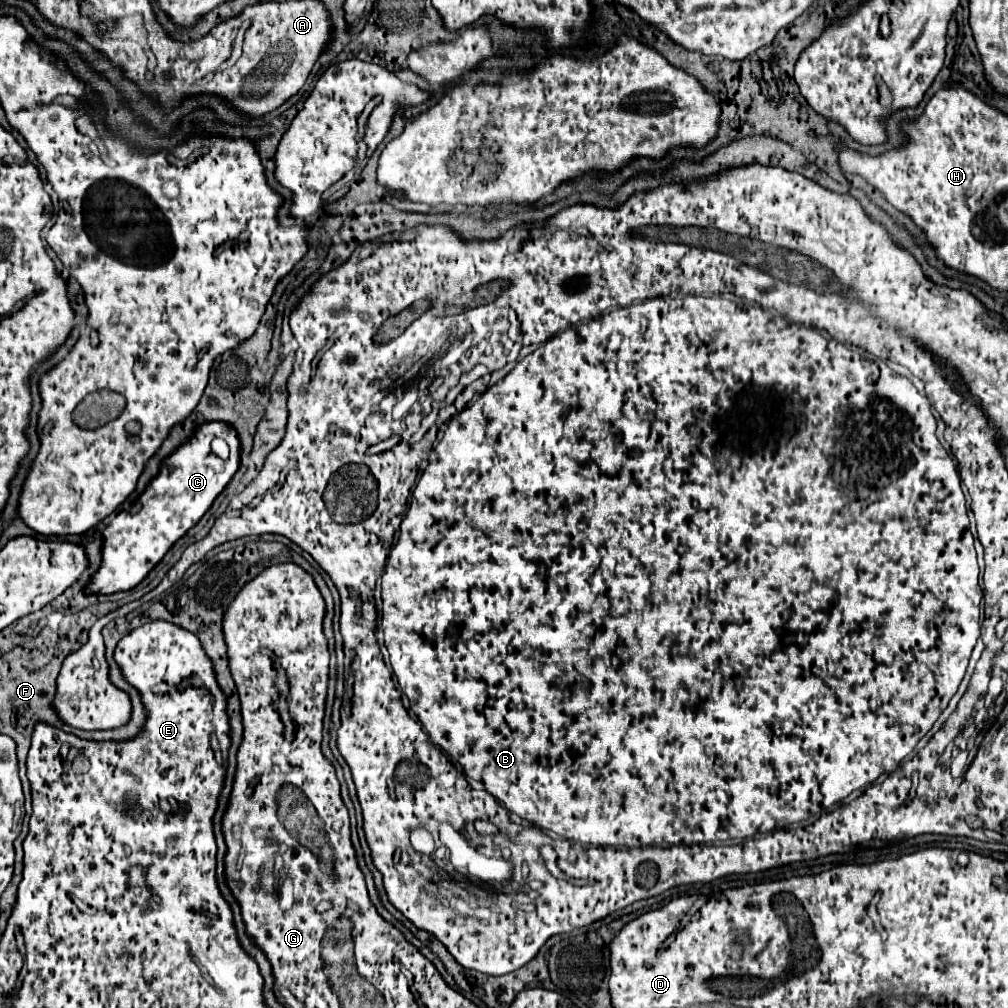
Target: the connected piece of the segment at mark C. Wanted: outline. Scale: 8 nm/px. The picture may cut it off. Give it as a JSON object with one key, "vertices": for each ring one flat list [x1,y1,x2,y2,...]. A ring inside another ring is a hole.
{"vertices":[[216,421,198,427,194,437,178,447,178,451,174,451,174,455,162,463,158,477,154,477,140,495,140,509,136,513,118,513,104,529,102,565,92,583,86,587,86,593,110,595,136,587,168,553,168,549,202,519,214,499,226,489,240,467,240,447,240,437,228,423],[216,437,228,443,228,459,222,459,212,451,212,441]]}

